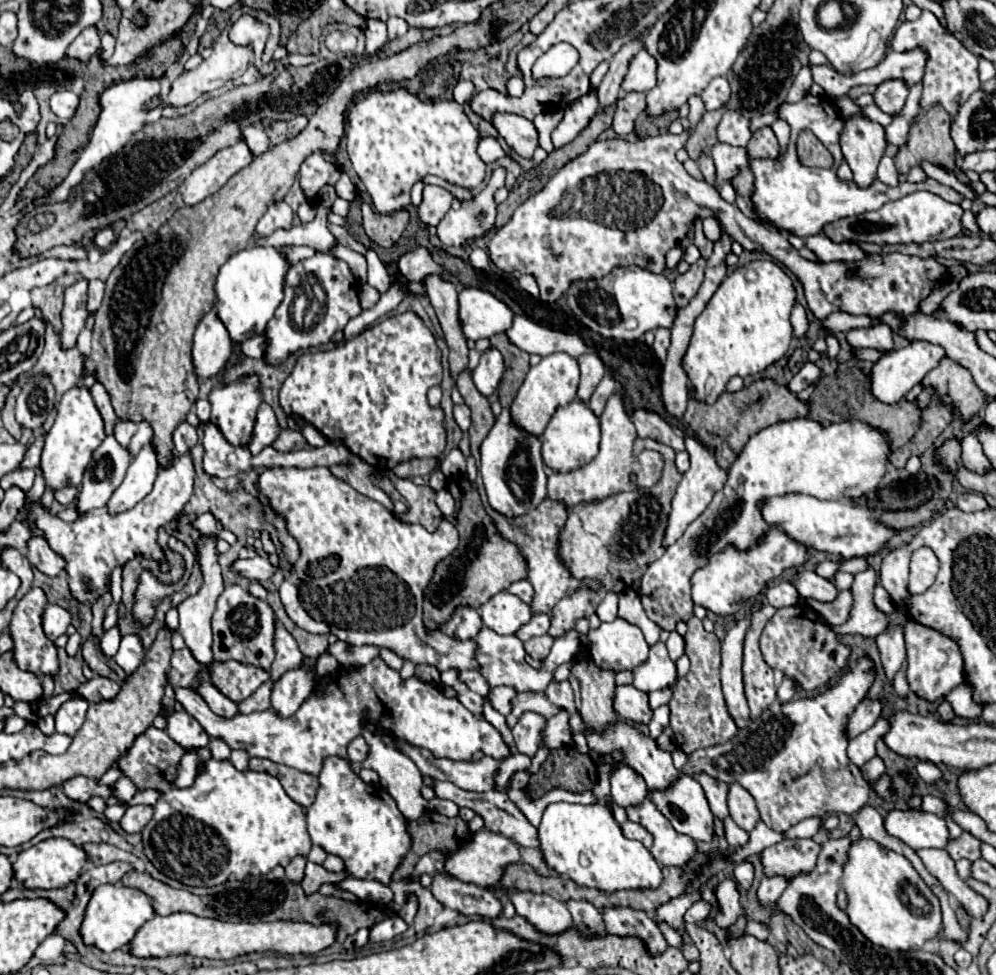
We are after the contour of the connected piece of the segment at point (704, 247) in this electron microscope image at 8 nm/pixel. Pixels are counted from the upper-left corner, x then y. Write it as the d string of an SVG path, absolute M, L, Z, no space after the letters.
M700 220L694 224L694 244L696 244L696 248L700 250L702 258L710 258L710 254L712 254L712 242L704 236L704 232L702 232L702 222L700 222Z

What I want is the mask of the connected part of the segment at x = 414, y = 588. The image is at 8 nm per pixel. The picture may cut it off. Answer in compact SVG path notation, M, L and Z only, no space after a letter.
M270 468L258 476L256 488L268 500L274 514L286 520L286 530L300 544L300 556L290 568L288 578L280 586L282 604L292 622L312 634L336 634L352 646L372 644L390 648L402 660L414 664L430 664L440 672L446 670L478 670L478 644L474 640L454 642L442 630L426 632L422 624L424 590L428 588L434 568L440 560L458 548L458 530L446 518L436 532L428 532L418 524L404 524L390 514L380 502L358 494L346 482L334 478L326 468Z

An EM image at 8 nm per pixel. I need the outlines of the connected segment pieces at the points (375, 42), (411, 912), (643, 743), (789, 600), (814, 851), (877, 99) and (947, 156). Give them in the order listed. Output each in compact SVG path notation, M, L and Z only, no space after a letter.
M366 20L364 34L366 34L366 52L368 54L380 50L388 42L386 24L382 20Z
M410 896L408 898L408 902L406 902L400 912L399 916L404 919L404 921L408 924L412 924L414 917L416 915L418 909L418 900L415 896Z
M618 722L614 726L610 726L606 732L598 734L598 732L586 732L586 730L574 730L574 732L582 732L586 734L586 740L588 740L588 746L592 750L598 750L598 752L612 752L612 750L624 750L624 762L634 770L638 772L648 790L650 792L656 792L656 790L668 790L678 778L680 778L680 770L674 768L672 764L672 758L670 758L670 752L664 752L656 746L656 740L644 736L640 730L628 726L626 722Z
M780 582L772 584L766 590L766 598L774 608L784 608L784 606L794 606L800 602L800 594L794 584L790 582Z
M812 838L804 840L782 840L774 846L764 848L758 856L762 862L764 876L784 876L788 880L808 874L814 870L820 854L820 844Z
M882 82L882 86L878 86L872 96L874 96L874 104L882 112L894 116L902 110L906 102L908 86L902 86L902 82Z
M934 106L934 110L926 112L922 118L918 118L918 120L912 124L910 136L908 136L906 144L900 146L900 150L898 150L896 158L894 158L894 162L896 162L898 174L906 174L912 166L920 166L920 162L930 162L930 164L934 164L934 166L942 166L942 168L954 172L954 176L956 176L962 184L966 184L966 186L972 190L968 176L964 176L964 172L956 166L954 158L956 158L956 150L954 150L954 142L952 142L952 138L950 138L950 116L948 116L946 110L942 110L942 106Z

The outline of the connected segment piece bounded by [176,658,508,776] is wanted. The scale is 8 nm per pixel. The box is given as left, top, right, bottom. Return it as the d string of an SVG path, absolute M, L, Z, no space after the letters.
M376 658L366 666L358 666L356 670L344 668L342 674L330 680L324 696L312 692L310 698L306 698L298 712L290 718L278 718L274 710L252 712L250 716L236 714L234 718L222 718L216 716L190 688L176 690L176 700L190 716L200 722L210 738L222 738L232 750L242 748L250 756L268 758L276 764L292 766L314 776L320 772L324 758L336 754L346 756L348 742L362 734L364 716L382 728L384 722L390 722L388 710L392 710L392 734L406 738L414 746L424 746L440 758L446 756L450 760L472 762L476 752L484 752L498 760L508 756L508 746L492 724L476 718L460 704L460 700L446 698L434 684L420 682L418 678L410 678L402 684L400 674L388 668L382 658Z

